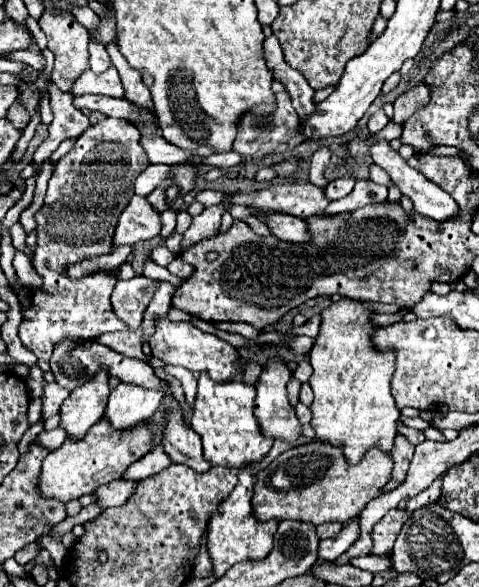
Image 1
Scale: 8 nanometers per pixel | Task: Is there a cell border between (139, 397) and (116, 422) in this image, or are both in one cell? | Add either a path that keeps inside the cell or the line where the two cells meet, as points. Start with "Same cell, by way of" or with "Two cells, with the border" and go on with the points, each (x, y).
Same cell, by way of (124, 418)

